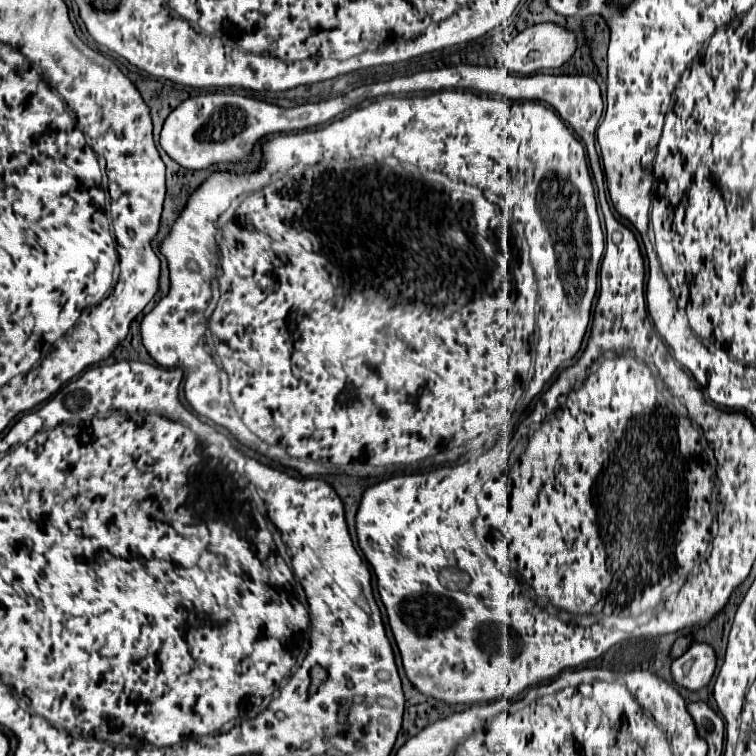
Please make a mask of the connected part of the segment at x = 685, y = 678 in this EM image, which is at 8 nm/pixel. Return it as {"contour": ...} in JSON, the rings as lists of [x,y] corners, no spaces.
{"contour":[[[694,643],[672,663],[672,677],[680,687],[698,691],[710,683],[716,671],[716,653],[708,643]]]}

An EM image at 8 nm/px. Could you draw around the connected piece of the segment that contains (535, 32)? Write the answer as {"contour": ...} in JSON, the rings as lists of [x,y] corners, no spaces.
{"contour":[[[540,23],[540,25],[532,25],[528,29],[524,29],[522,33],[518,33],[510,43],[506,43],[504,51],[498,57],[498,65],[506,65],[508,71],[512,73],[520,73],[520,75],[532,75],[536,71],[542,69],[558,69],[564,63],[568,63],[572,59],[572,55],[576,53],[578,41],[576,35],[556,23]]]}

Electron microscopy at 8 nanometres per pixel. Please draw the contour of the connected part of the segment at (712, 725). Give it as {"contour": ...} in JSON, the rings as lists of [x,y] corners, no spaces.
{"contour":[[[690,703],[688,711],[694,717],[700,735],[708,739],[708,747],[724,747],[724,733],[726,733],[724,719],[706,703]]]}

